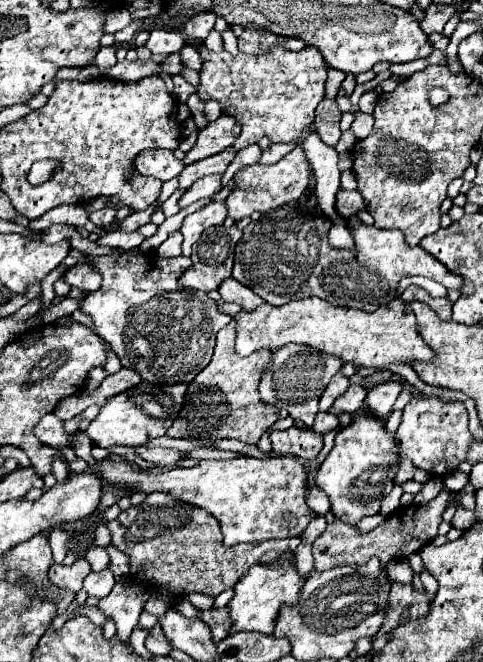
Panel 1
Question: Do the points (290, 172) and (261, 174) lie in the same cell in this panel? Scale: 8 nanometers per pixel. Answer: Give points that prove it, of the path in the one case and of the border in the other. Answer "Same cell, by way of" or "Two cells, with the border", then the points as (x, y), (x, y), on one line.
Same cell, by way of (277, 178)

